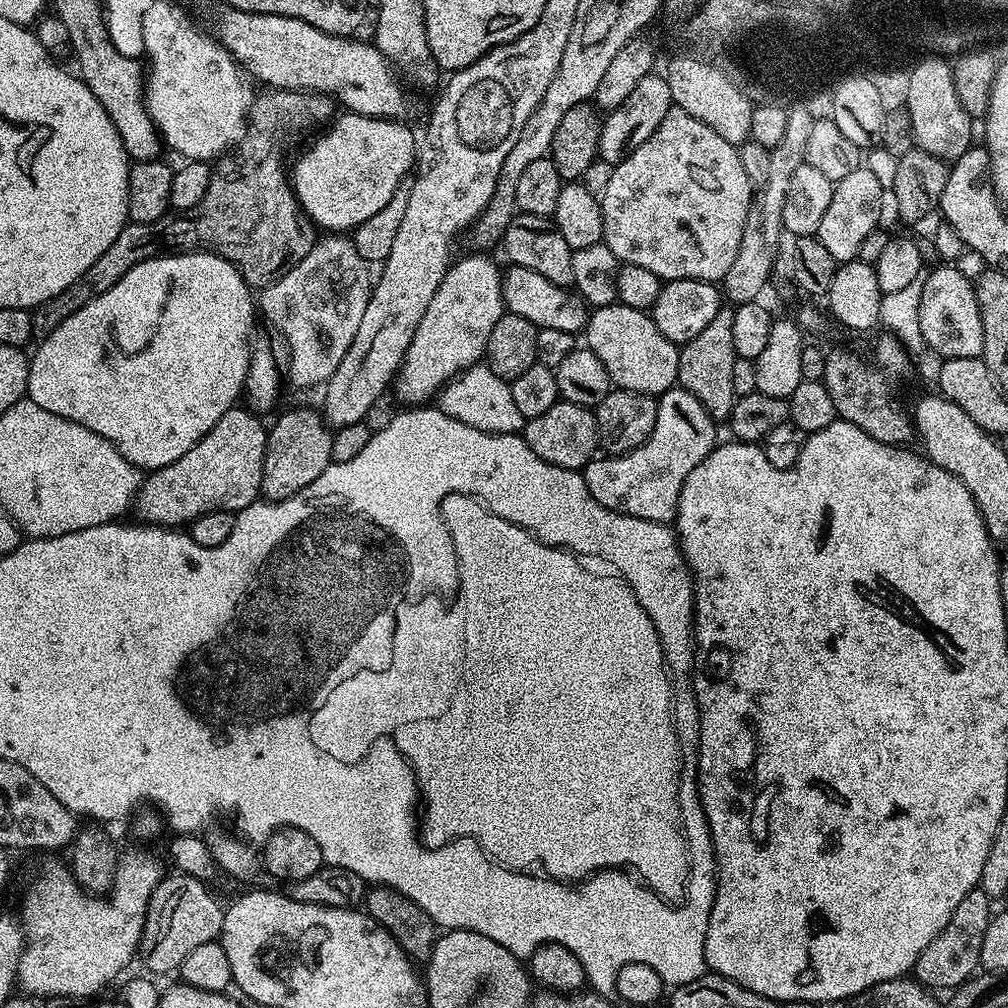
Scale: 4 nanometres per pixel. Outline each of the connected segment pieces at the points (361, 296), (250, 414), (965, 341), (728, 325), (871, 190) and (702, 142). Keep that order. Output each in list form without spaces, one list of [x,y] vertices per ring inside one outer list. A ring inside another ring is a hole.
[[[328,234],[276,281],[266,284],[258,294],[258,308],[280,332],[288,348],[286,380],[296,388],[327,385],[338,370],[346,350],[353,344],[371,296],[372,273],[351,239]]]
[[[244,406],[231,408],[178,462],[149,471],[143,477],[134,512],[145,524],[175,529],[191,525],[202,514],[222,509],[239,512],[261,495],[264,447],[268,428],[257,413]]]
[[[940,266],[929,271],[922,287],[922,298],[918,309],[918,323],[922,338],[940,358],[983,357],[982,317],[973,281],[968,281],[956,266]]]
[[[722,304],[705,330],[701,330],[695,338],[690,338],[680,348],[676,375],[679,387],[690,390],[717,422],[727,421],[732,415],[732,407],[736,405],[733,371],[738,357],[734,350],[734,312],[731,305]]]
[[[867,166],[850,170],[846,178],[835,181],[830,207],[822,218],[822,226],[818,226],[815,237],[834,254],[837,262],[857,259],[860,255],[862,241],[870,230],[874,230],[881,223],[880,211],[884,208],[886,200],[886,184],[879,180]]]
[[[673,106],[662,118],[662,126],[611,169],[604,192],[600,196],[600,209],[604,223],[602,241],[620,260],[621,265],[633,264],[650,270],[661,281],[707,280],[723,281],[726,270],[738,258],[738,246],[742,246],[742,226],[746,226],[748,207],[754,199],[754,186],[742,170],[742,158],[737,145],[726,142],[706,126],[698,122],[686,110]]]

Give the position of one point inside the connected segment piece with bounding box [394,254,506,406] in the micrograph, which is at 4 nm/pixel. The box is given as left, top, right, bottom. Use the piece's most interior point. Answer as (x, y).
(454, 334)

